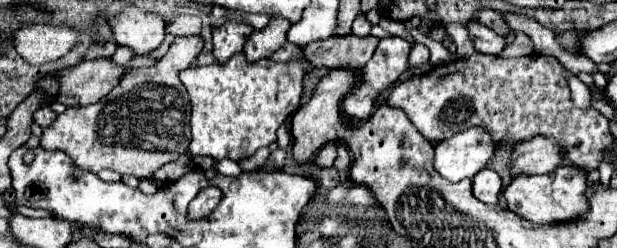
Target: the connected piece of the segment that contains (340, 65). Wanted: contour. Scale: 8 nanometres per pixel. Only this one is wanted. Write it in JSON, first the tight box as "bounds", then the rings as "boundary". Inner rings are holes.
{"bounds":[304,37,378,69],"boundary":[[[328,37],[324,41],[314,41],[304,47],[306,59],[314,67],[328,67],[328,69],[362,69],[366,61],[370,61],[376,49],[378,37]]]}

